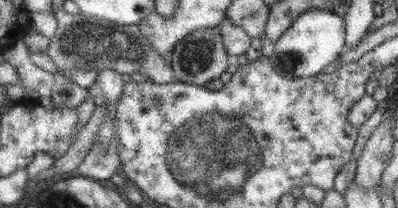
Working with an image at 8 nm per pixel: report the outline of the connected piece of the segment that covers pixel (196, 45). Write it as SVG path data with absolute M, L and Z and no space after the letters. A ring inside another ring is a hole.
M217 27L186 33L170 50L176 82L205 87L226 70L226 49Z

